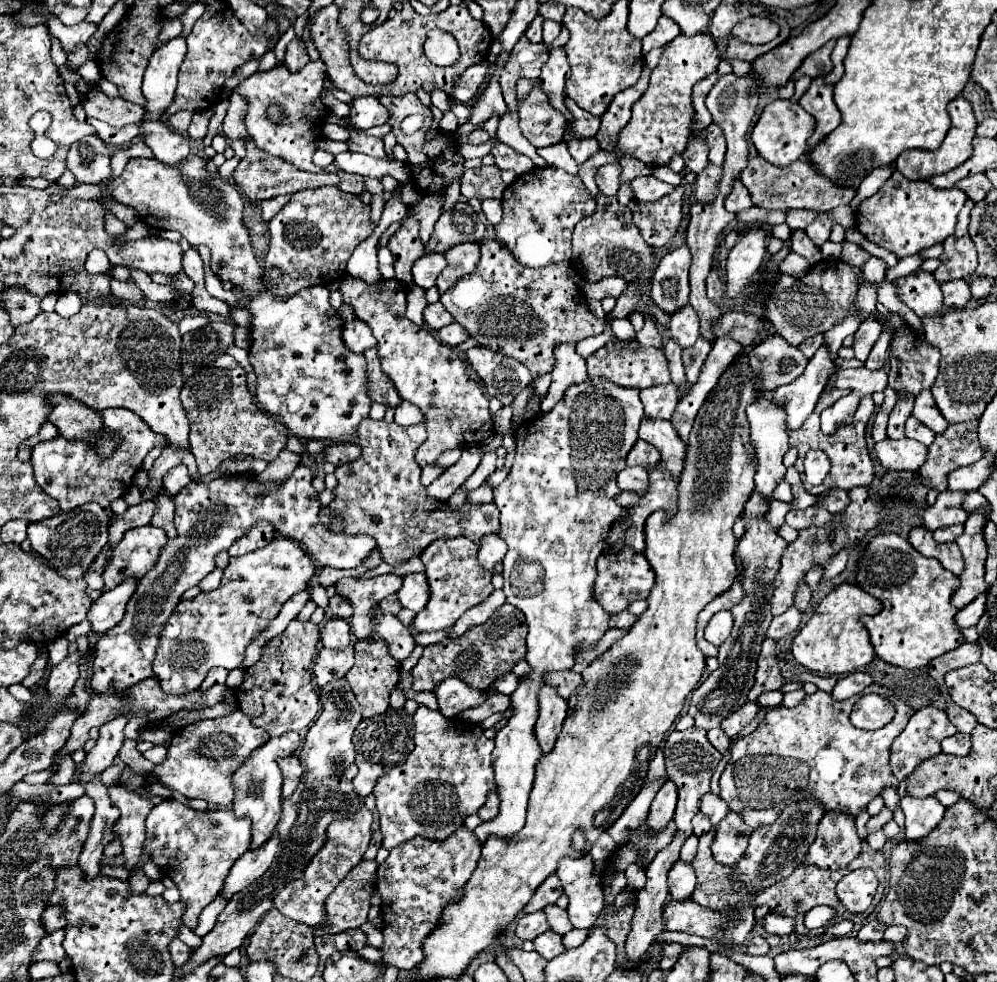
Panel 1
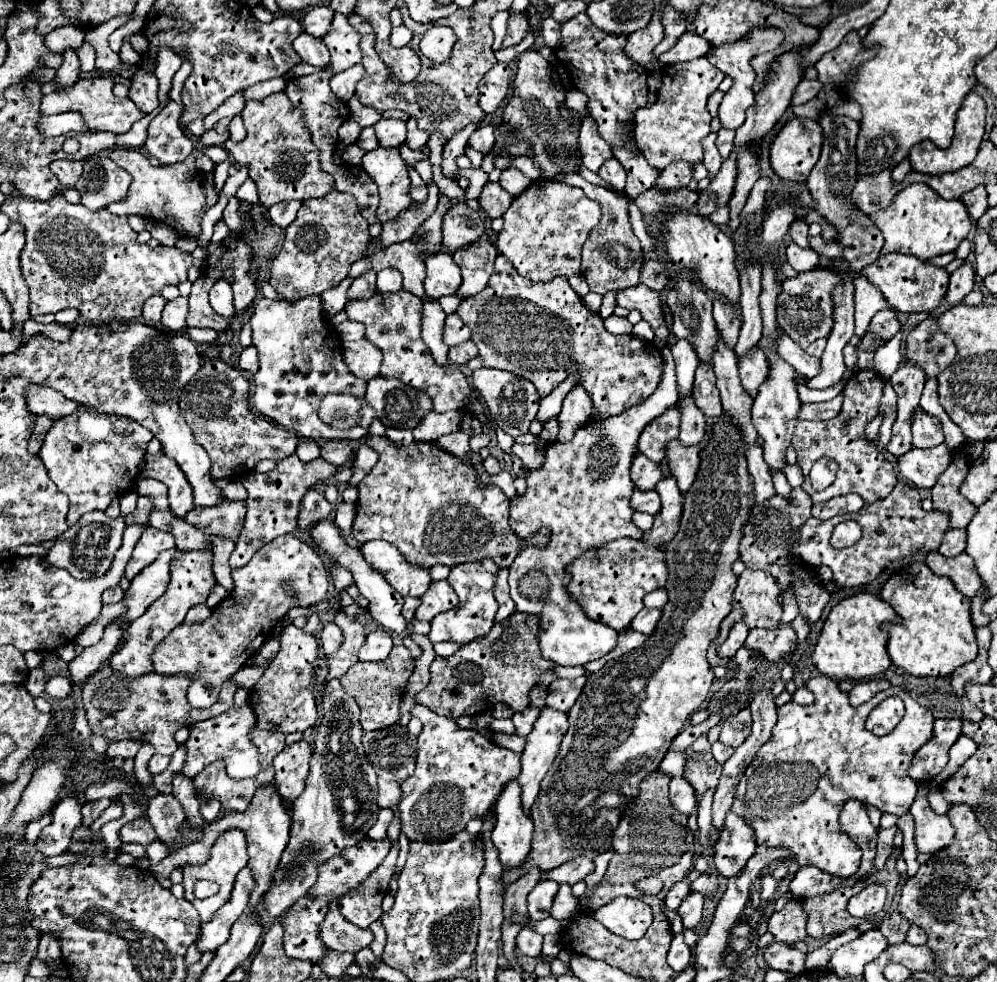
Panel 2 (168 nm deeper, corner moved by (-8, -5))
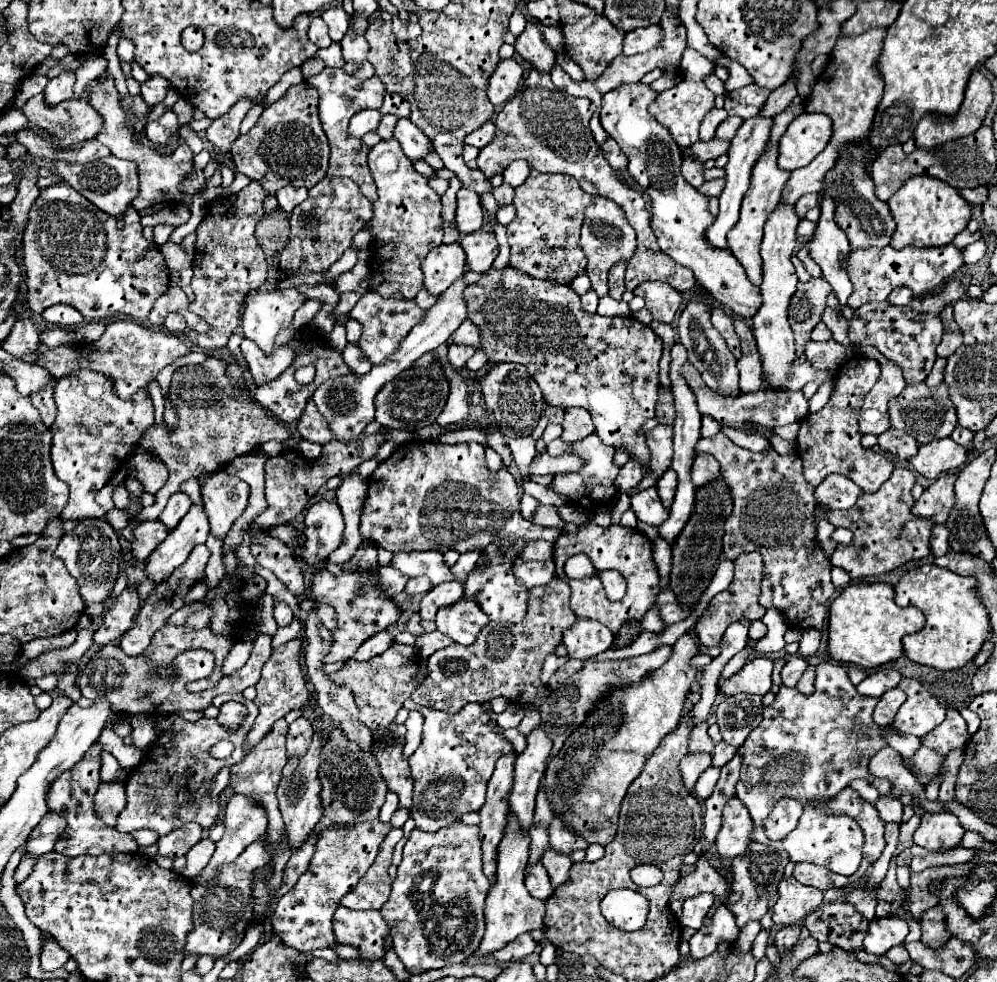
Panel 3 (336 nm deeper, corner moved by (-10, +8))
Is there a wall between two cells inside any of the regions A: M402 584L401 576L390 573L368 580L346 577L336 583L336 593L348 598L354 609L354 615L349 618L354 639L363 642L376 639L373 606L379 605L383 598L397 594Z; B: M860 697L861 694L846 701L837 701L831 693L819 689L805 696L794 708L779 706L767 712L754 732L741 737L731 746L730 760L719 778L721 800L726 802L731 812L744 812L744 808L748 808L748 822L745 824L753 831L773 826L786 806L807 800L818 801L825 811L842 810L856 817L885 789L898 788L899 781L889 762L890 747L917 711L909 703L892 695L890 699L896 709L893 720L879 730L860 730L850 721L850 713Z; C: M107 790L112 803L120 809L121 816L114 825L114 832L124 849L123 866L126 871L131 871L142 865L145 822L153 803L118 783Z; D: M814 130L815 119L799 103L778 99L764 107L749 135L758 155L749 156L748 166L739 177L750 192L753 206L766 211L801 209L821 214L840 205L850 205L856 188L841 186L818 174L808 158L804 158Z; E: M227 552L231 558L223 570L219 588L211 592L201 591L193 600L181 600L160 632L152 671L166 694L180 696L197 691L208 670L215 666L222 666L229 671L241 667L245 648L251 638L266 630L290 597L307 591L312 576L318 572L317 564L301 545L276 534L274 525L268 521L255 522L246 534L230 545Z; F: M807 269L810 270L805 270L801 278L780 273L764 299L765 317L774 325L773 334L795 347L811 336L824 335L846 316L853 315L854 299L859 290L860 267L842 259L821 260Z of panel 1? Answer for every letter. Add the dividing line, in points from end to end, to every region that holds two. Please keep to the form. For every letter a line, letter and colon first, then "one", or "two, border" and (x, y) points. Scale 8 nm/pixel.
A: one
B: one
C: one
D: two, border (758, 155), (767, 162), (780, 166), (787, 165), (795, 159), (803, 158)
E: two, border (276, 534), (265, 545), (242, 555), (231, 557)
F: one

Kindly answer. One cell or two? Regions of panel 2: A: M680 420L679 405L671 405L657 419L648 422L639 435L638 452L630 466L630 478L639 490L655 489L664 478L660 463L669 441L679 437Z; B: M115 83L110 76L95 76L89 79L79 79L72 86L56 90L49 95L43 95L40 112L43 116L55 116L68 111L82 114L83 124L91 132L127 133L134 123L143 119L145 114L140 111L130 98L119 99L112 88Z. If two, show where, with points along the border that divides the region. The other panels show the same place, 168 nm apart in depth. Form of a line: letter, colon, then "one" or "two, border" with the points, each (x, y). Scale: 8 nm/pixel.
A: two, border (638, 452), (649, 458), (659, 463)
B: one

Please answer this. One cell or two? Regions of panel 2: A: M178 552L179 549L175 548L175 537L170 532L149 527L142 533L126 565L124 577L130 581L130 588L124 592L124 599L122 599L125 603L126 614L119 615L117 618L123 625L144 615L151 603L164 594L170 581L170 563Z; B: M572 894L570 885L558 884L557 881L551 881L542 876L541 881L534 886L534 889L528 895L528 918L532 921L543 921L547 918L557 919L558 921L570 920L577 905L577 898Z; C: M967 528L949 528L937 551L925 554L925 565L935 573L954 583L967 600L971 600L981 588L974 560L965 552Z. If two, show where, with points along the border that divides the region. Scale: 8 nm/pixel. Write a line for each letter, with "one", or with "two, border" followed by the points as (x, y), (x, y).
A: two, border (174, 548), (164, 550), (131, 582)
B: two, border (560, 884), (550, 907), (551, 917)
C: two, border (937, 551), (947, 557), (953, 557), (964, 552)

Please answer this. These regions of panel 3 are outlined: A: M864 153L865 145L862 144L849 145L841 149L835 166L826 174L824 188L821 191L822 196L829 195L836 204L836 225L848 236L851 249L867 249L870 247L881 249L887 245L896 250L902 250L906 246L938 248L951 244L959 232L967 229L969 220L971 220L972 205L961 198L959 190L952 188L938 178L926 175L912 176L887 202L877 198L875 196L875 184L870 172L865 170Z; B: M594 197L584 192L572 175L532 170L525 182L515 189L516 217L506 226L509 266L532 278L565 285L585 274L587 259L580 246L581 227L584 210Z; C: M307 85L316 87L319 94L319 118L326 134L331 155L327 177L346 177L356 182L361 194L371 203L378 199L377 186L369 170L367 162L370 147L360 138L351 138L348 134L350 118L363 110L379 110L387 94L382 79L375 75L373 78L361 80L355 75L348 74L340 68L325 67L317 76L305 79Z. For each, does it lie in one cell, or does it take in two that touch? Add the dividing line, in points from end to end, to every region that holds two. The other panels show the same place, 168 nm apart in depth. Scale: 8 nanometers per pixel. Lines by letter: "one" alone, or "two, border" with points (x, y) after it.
A: two, border (887, 202), (896, 224), (889, 241), (890, 244)
B: one
C: one

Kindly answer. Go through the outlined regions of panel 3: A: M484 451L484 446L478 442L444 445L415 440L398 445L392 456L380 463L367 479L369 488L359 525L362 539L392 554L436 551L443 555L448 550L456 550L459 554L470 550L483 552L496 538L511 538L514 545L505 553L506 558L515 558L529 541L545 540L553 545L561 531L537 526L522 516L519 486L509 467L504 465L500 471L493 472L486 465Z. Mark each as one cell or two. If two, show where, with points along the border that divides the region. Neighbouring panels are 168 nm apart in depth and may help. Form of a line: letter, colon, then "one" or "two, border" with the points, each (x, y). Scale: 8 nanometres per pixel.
A: one

